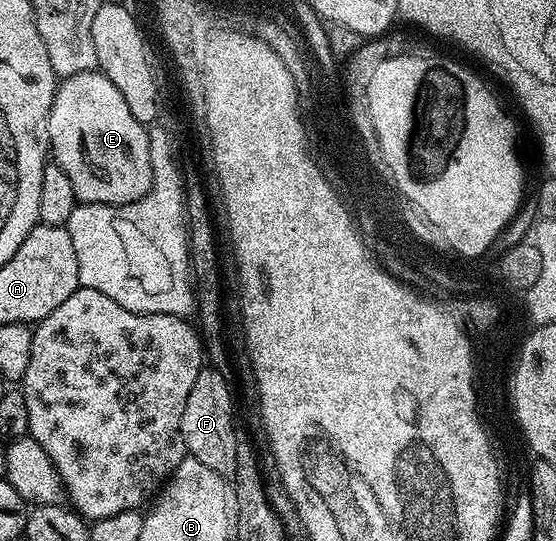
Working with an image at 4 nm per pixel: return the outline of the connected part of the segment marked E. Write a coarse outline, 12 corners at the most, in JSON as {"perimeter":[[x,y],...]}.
{"perimeter":[[96,69],[57,84],[51,160],[77,202],[152,186],[149,130]]}

